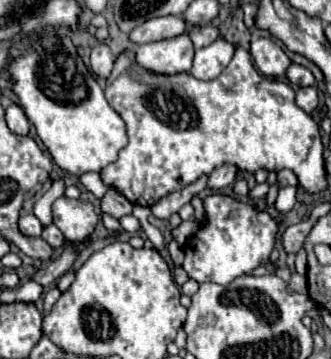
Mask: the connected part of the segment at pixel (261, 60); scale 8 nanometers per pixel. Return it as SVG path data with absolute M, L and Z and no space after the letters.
M252 38L250 54L256 68L266 76L284 76L284 70L290 66L290 58L272 38Z

